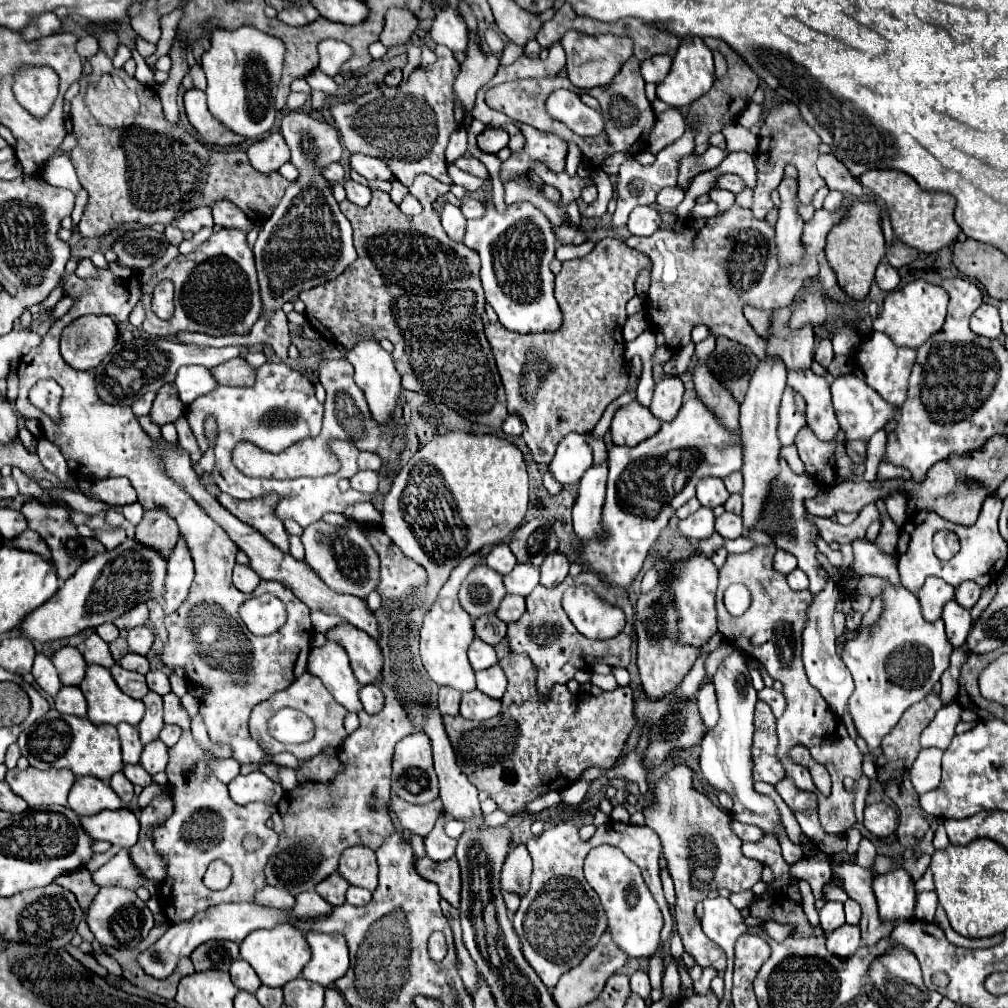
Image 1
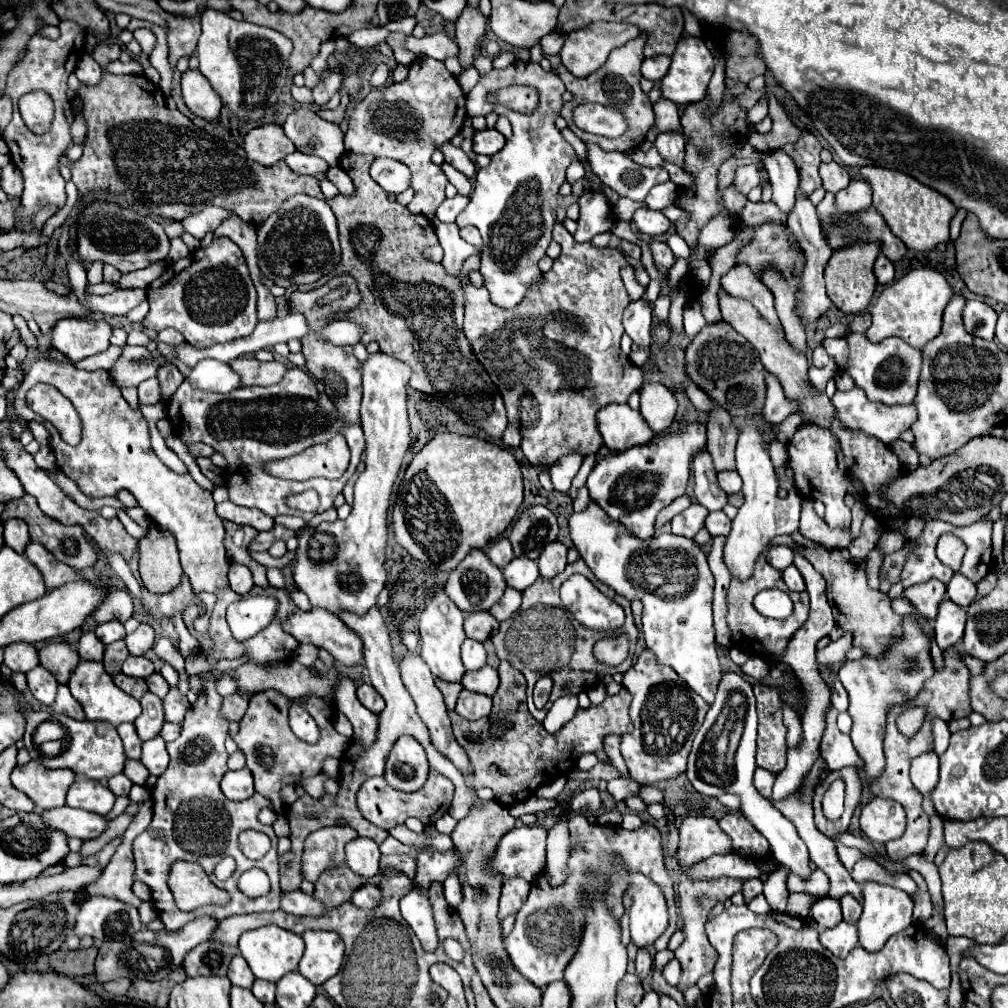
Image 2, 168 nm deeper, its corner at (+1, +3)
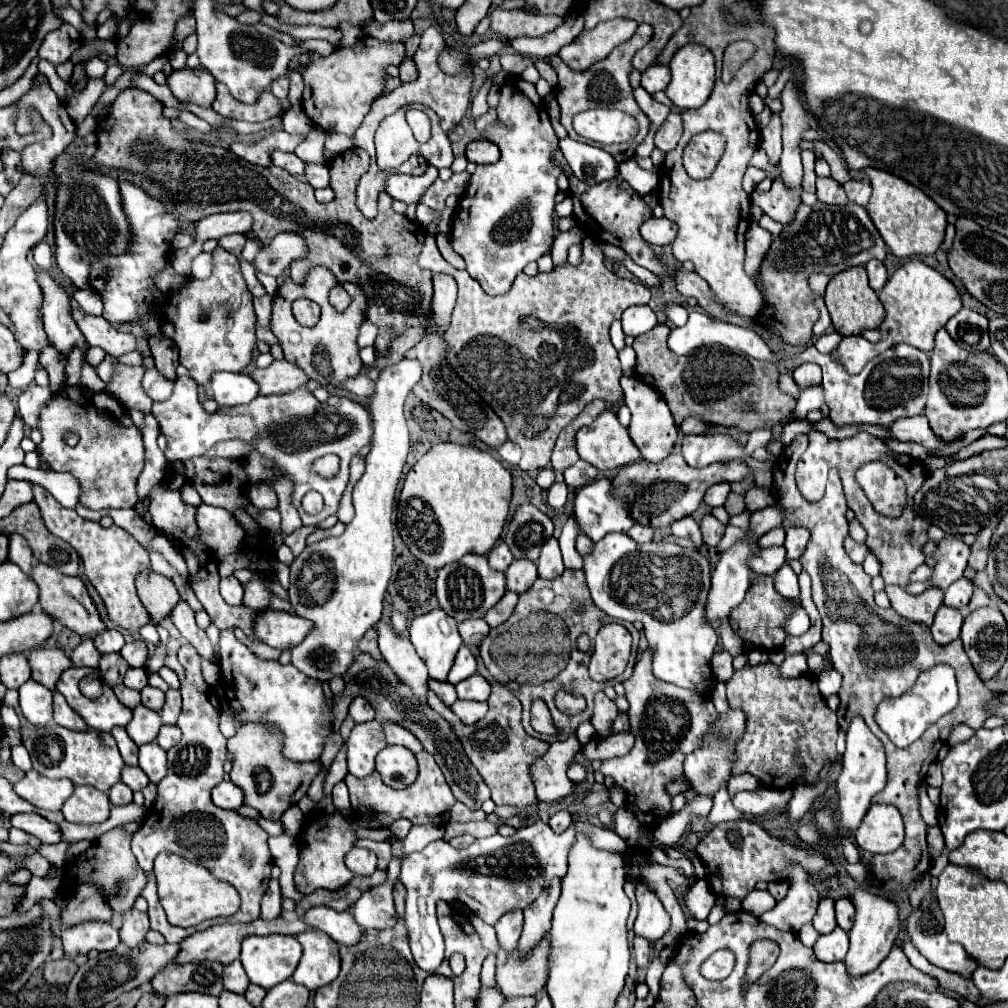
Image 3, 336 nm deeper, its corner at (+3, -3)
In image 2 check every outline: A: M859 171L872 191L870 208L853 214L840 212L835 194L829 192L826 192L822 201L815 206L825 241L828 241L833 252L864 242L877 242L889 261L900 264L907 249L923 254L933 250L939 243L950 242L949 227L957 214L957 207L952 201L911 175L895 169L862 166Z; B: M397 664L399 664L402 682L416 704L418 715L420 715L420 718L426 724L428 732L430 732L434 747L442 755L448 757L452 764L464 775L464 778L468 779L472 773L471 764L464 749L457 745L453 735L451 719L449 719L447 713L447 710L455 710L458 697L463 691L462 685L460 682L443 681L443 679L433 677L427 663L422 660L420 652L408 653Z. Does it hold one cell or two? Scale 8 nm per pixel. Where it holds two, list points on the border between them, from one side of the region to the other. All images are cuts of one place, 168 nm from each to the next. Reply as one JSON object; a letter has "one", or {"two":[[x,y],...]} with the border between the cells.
{"A":{"two":[[872,206],[883,218],[891,232],[907,248]]},"B":{"two":[[435,678],[435,686],[441,692],[447,709]]}}

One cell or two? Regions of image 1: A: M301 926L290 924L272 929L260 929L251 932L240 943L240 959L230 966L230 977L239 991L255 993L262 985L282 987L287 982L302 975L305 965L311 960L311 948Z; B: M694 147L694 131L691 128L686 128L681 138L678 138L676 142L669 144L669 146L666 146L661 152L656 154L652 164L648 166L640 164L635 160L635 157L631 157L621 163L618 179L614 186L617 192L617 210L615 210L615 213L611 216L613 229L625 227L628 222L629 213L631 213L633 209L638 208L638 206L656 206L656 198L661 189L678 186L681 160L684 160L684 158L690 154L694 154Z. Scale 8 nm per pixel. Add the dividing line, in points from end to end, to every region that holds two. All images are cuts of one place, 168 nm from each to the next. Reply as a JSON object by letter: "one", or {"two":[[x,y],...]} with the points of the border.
{"A":{"two":[[240,959],[244,959],[252,967],[262,984]]},"B":"one"}

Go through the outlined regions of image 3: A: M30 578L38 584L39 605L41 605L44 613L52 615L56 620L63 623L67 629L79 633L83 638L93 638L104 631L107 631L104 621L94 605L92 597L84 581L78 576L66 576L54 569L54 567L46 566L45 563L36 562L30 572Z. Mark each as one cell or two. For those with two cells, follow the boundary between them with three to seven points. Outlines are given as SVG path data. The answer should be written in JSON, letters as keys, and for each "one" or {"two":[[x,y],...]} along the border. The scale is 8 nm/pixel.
{"A":"one"}

